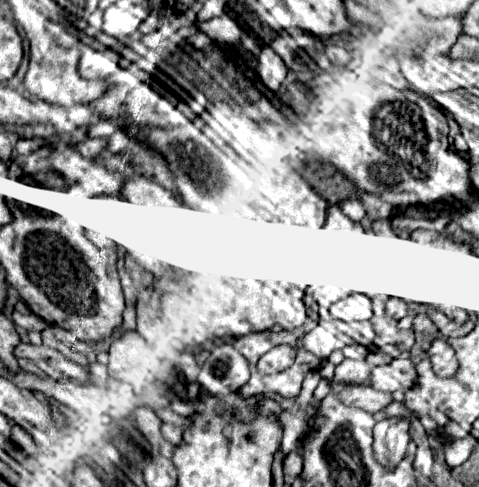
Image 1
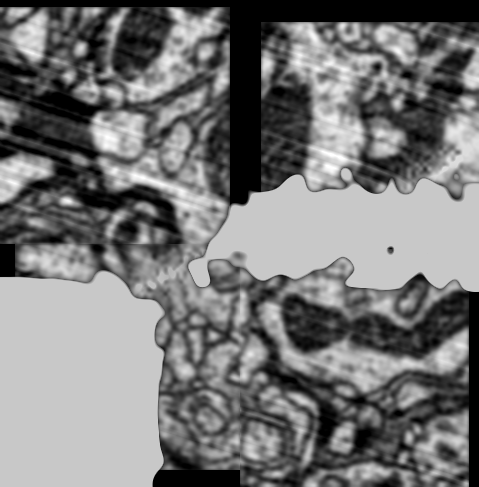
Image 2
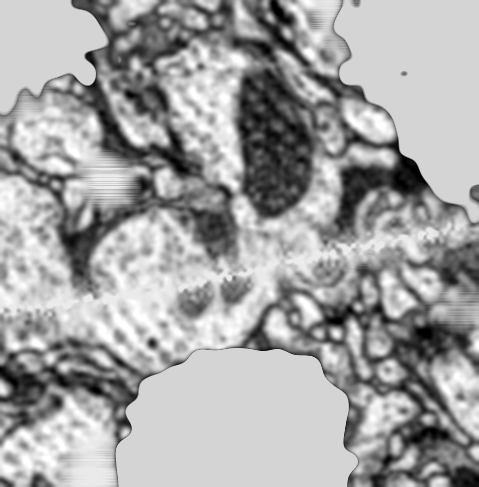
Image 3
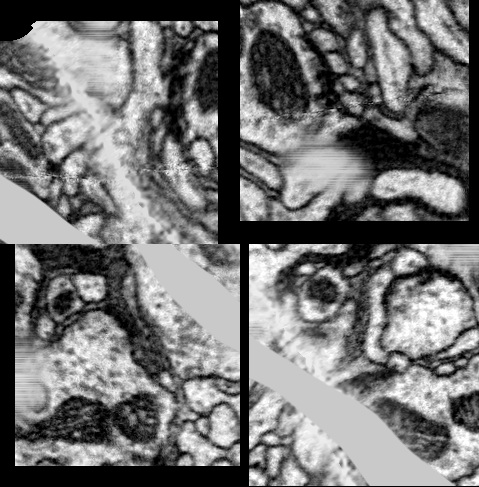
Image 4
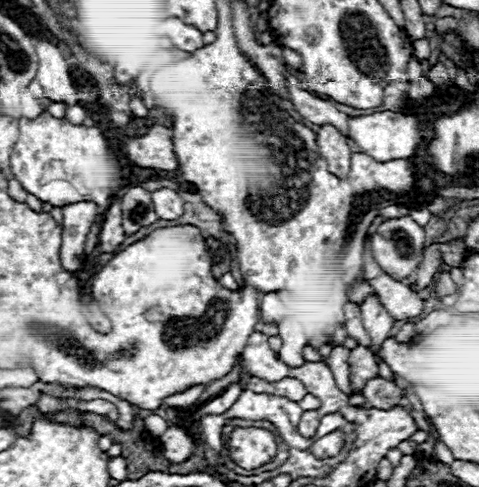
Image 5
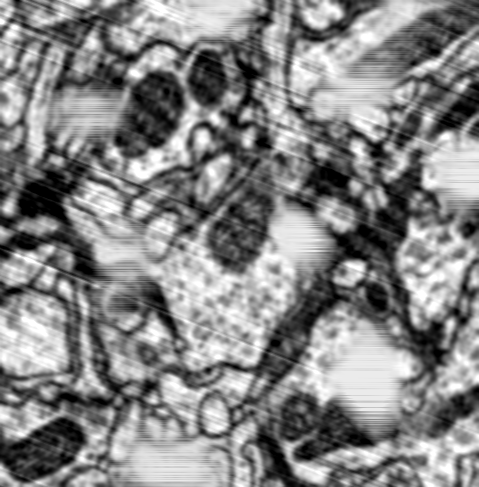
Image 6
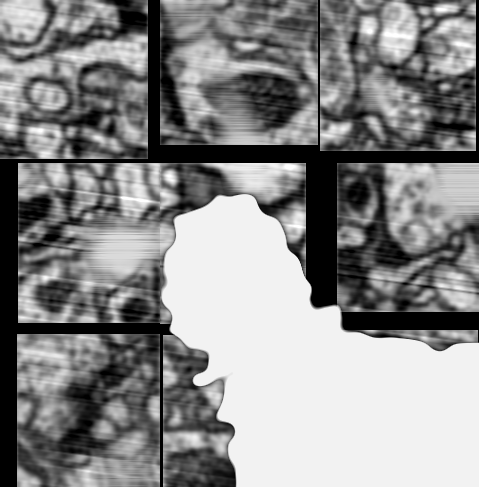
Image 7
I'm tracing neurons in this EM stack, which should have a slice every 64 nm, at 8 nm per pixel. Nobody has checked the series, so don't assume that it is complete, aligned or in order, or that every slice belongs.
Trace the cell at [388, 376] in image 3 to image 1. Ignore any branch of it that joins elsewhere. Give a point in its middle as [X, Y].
[395, 410]

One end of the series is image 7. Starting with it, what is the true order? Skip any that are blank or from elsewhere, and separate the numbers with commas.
7, 1, 6, 4, 2, 5, 3

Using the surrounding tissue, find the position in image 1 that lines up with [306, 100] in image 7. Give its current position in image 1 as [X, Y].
[390, 95]

